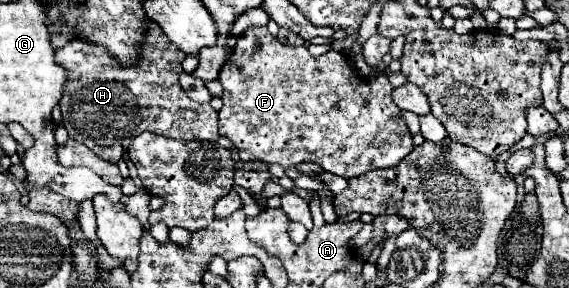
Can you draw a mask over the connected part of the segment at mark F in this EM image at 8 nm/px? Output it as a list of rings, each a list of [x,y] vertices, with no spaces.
[[[249,27],[237,39],[231,59],[219,73],[219,83],[223,85],[219,133],[233,141],[241,161],[261,159],[285,169],[309,161],[317,163],[323,171],[351,179],[379,167],[393,167],[413,149],[413,135],[401,109],[391,101],[393,87],[387,75],[381,73],[375,81],[367,83],[353,69],[349,57],[333,49],[313,57],[305,45],[291,47],[281,43],[267,27]]]

